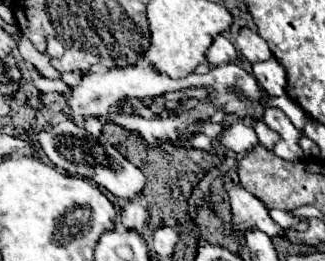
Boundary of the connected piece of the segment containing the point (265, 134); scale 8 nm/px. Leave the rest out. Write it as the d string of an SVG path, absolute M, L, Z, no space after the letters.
M255 121L253 129L255 129L257 137L259 137L259 143L263 147L267 147L267 149L273 149L273 145L279 141L279 135L275 135L275 131L271 131L263 121Z

